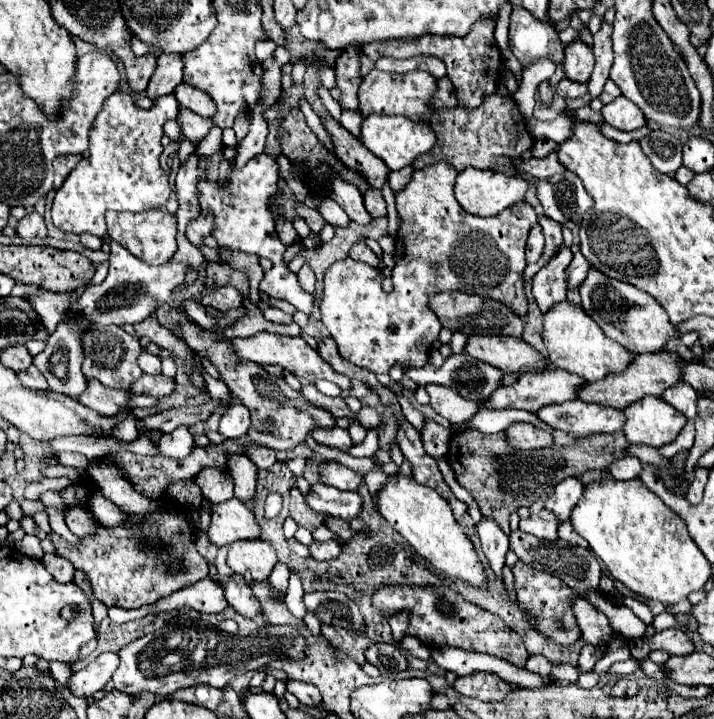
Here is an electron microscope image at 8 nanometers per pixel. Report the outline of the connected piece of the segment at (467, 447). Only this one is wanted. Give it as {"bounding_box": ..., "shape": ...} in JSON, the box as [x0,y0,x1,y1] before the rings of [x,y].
{"bounding_box":[447,430,629,534],"shape":[[[463,430],[451,436],[447,460],[457,476],[457,482],[473,494],[483,516],[491,516],[507,534],[509,516],[519,506],[531,506],[541,492],[555,488],[565,478],[579,476],[587,470],[605,470],[611,462],[627,456],[629,442],[623,432],[611,436],[583,436],[571,446],[541,448],[541,450],[515,450],[499,434],[483,434],[477,430]]]}

